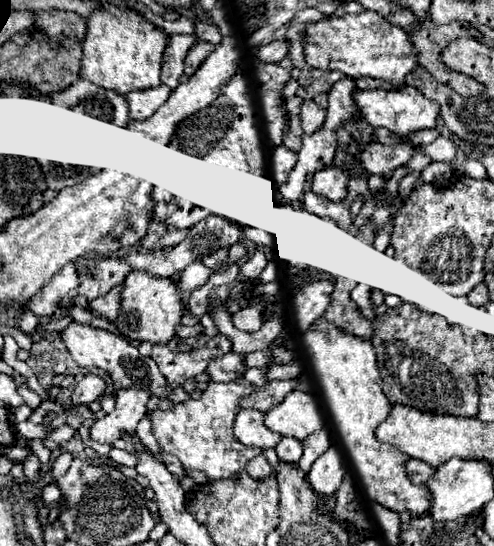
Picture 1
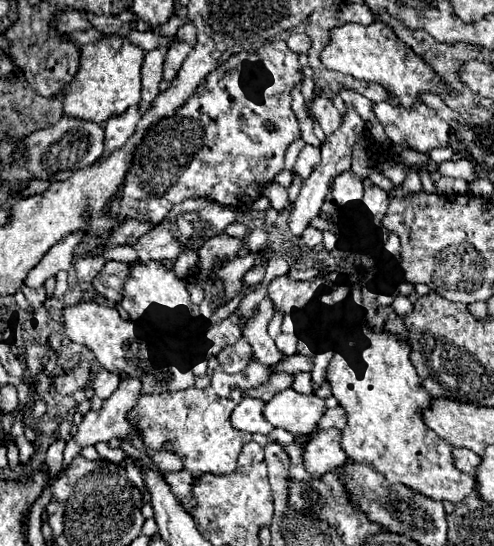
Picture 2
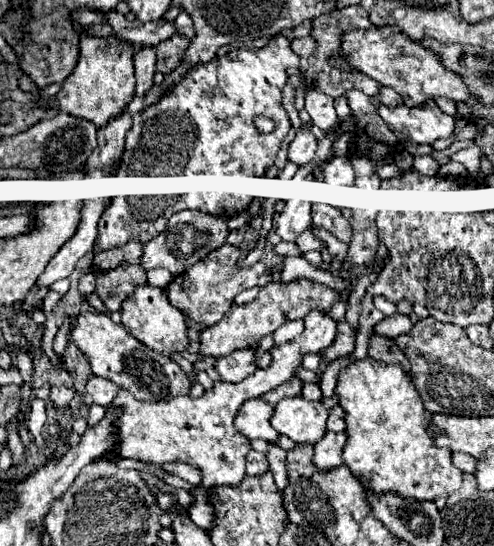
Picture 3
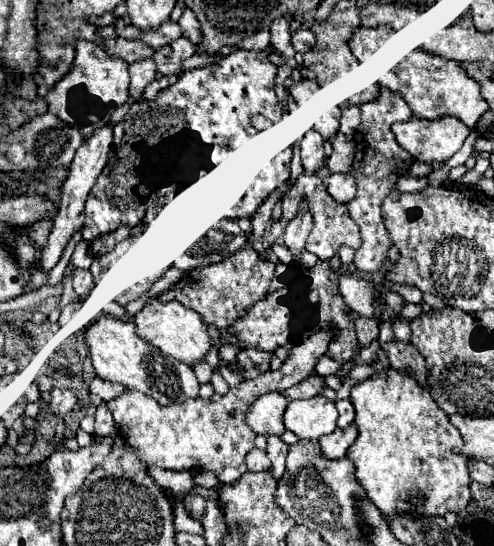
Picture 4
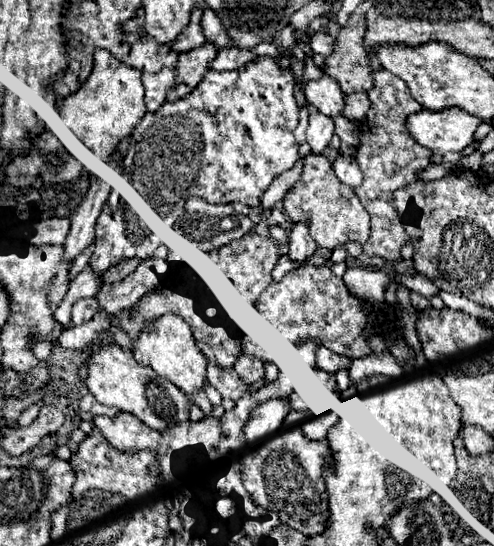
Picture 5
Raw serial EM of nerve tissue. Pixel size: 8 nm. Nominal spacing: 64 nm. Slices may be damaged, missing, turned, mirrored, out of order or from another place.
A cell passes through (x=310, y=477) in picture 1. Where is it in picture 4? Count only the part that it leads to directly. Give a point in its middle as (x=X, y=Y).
(x=335, y=446)

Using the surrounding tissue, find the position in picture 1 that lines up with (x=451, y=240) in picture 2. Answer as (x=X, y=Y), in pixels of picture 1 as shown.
(x=442, y=224)

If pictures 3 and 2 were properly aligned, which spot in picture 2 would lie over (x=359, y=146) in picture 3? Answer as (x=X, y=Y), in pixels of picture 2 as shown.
(x=366, y=155)

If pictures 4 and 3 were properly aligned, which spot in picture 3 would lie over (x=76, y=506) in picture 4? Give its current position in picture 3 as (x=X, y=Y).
(x=66, y=507)

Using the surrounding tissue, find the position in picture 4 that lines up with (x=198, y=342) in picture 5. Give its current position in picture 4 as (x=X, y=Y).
(x=209, y=330)

